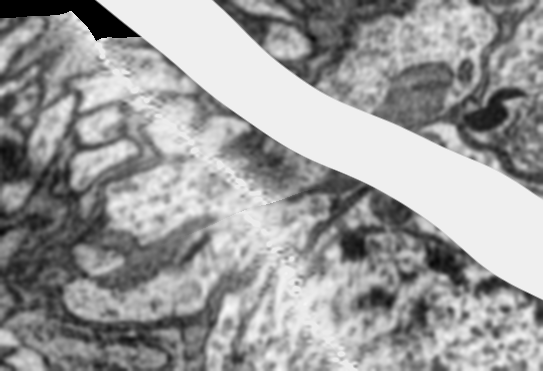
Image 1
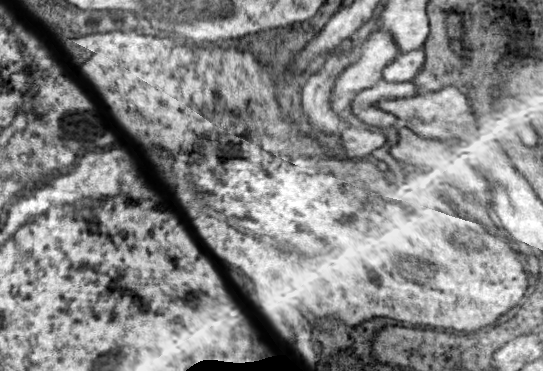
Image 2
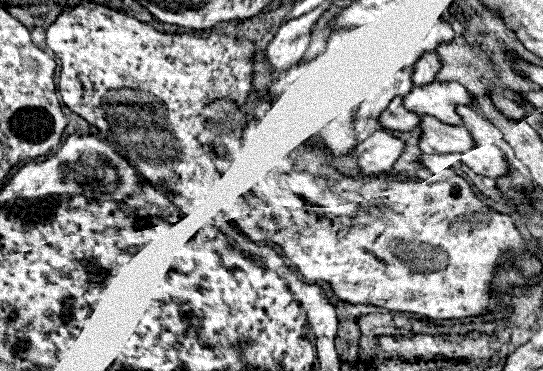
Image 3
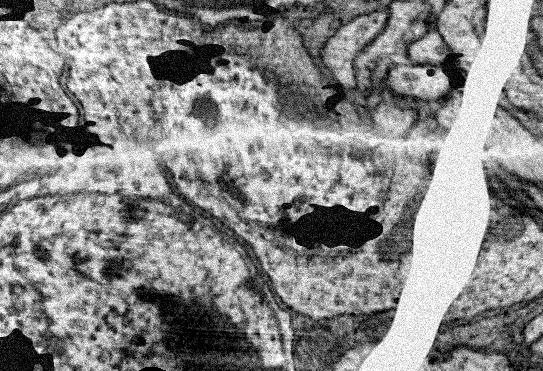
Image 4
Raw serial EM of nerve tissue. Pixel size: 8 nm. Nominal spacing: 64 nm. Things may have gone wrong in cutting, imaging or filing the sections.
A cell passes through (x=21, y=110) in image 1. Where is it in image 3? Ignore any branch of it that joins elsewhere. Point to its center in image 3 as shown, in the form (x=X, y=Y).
(x=510, y=104)

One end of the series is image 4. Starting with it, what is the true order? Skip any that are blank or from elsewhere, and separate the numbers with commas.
4, 2, 3, 1

